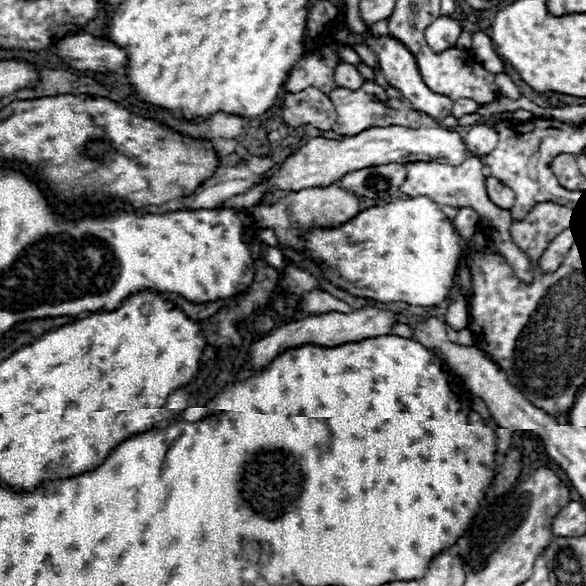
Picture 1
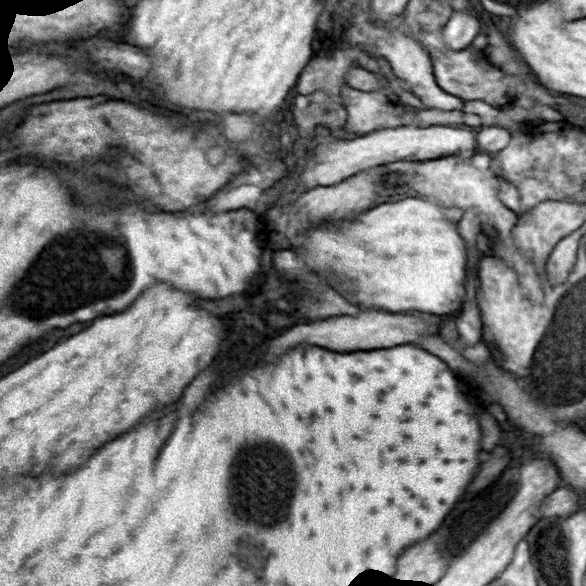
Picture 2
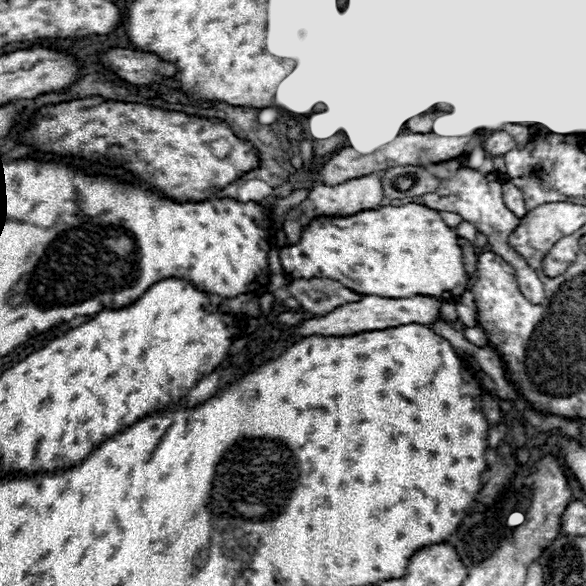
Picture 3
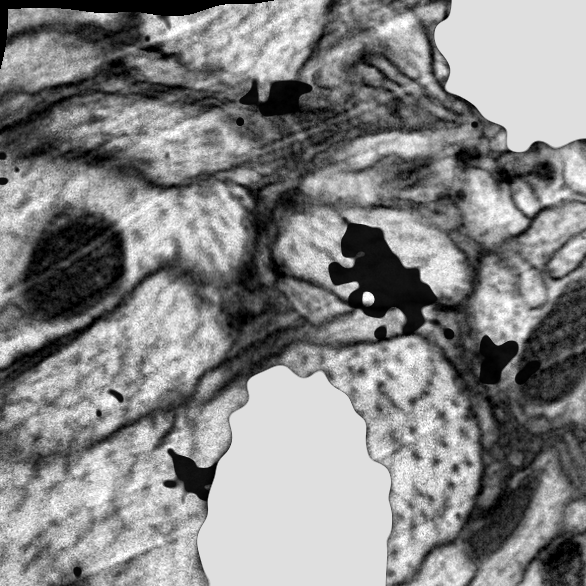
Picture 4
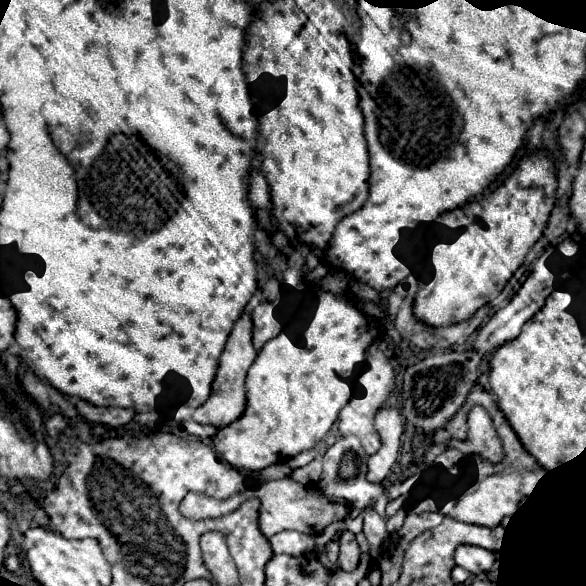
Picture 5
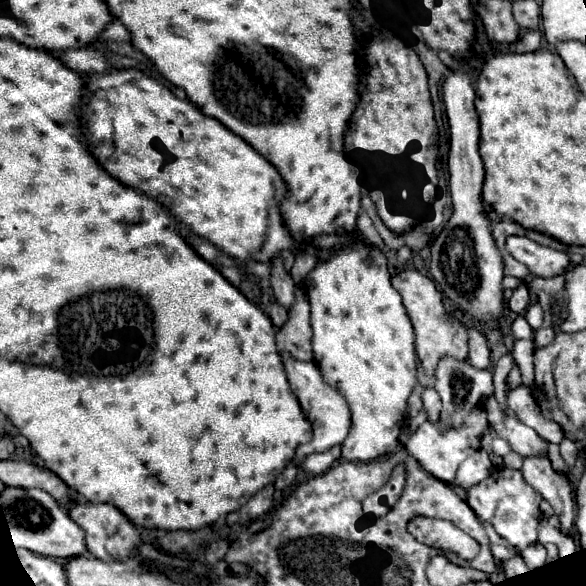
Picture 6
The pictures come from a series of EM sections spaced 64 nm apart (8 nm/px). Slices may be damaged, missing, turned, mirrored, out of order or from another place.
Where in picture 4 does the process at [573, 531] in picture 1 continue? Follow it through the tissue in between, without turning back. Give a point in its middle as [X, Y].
[580, 516]

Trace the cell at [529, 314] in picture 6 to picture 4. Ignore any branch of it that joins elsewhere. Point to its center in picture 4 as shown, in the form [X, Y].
[378, 62]

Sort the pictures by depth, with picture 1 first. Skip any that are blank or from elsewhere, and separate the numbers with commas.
1, 2, 3, 4, 5, 6

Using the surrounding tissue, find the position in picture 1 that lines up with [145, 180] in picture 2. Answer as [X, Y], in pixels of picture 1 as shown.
[131, 174]

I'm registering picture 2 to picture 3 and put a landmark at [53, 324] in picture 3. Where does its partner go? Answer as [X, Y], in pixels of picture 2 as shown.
[48, 334]

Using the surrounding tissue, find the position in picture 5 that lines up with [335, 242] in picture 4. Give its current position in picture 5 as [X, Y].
[318, 359]

